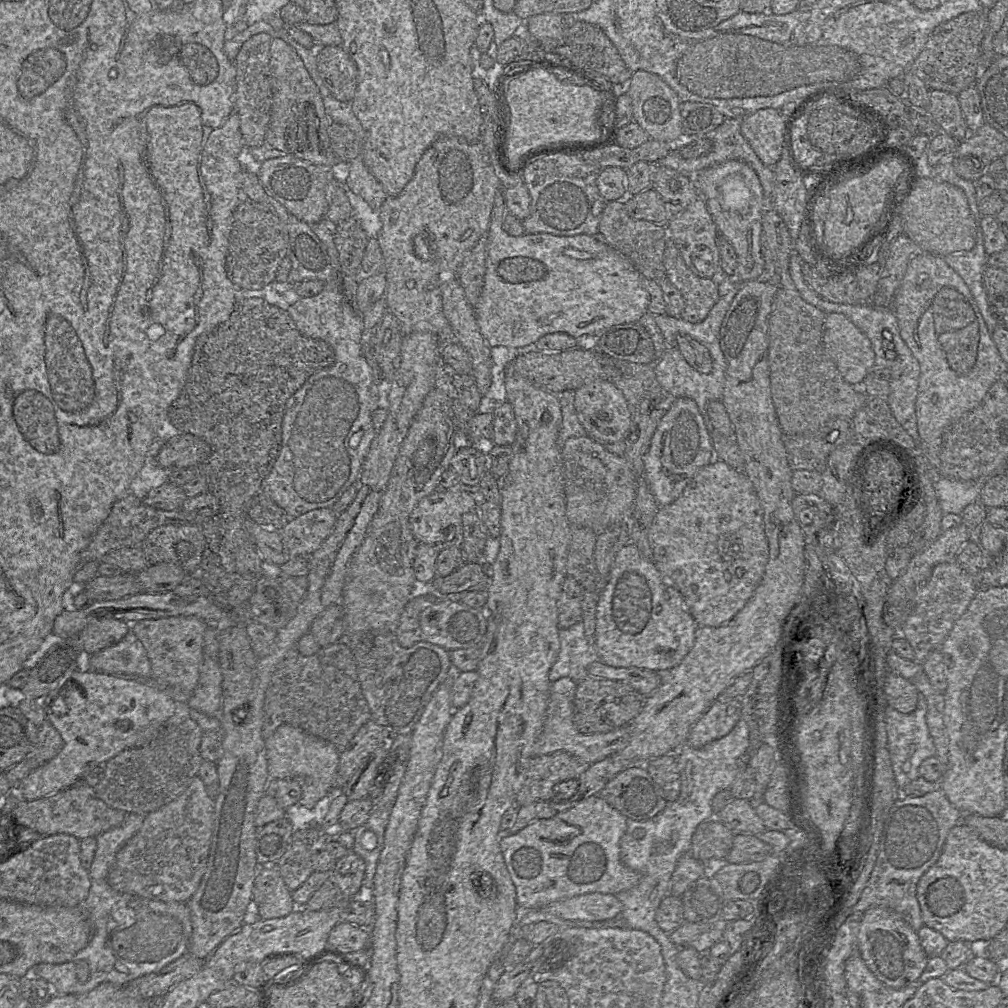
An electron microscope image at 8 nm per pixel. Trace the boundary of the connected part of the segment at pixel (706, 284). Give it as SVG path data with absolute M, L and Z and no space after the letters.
M668 232L663 264L666 278L685 301L680 318L690 323L702 322L718 301L718 280L698 277L688 269Z

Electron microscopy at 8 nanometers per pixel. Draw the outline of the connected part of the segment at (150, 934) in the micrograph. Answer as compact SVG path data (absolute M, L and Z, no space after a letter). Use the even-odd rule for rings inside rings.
M128 813L124 822L115 828L101 833L96 837L97 850L93 862L88 869L90 878L89 893L82 906L87 912L91 923L91 937L73 960L62 964L39 963L29 969L26 977L44 979L52 984L59 995L78 995L87 993L102 983L109 982L116 986L125 987L131 981L156 973L165 966L188 952L193 926L191 913L187 902L162 902L142 898L136 895L114 890L108 883L108 874L115 863L118 852L140 830L147 814ZM79 961L86 961L89 965L89 979L82 983L76 977L76 966Z

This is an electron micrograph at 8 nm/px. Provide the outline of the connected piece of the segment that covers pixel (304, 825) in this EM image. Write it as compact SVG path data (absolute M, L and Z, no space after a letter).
M333 788L311 809L304 807L299 802L286 808L285 818L291 822L293 832L321 827L330 809L333 798L343 793L341 789Z

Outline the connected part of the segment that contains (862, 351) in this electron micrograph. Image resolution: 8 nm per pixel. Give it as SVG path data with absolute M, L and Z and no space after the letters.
M828 313L822 342L844 380L852 386L861 384L875 360L867 336L843 314Z

